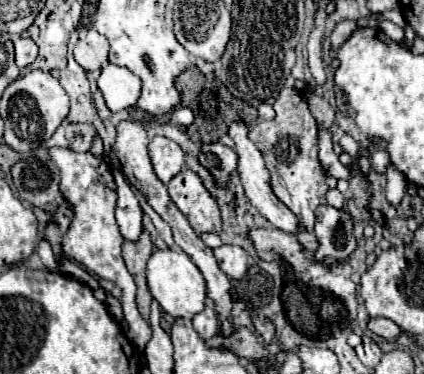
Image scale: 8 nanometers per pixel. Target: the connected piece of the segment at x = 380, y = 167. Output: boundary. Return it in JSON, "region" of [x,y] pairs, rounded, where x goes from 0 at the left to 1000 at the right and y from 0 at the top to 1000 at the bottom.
{"region":[[[901,377],[892,382],[892,398],[873,414],[873,436],[877,436],[877,452],[882,452],[892,468],[906,468],[906,463],[910,463],[915,409],[906,404],[906,382],[901,382]]]}

